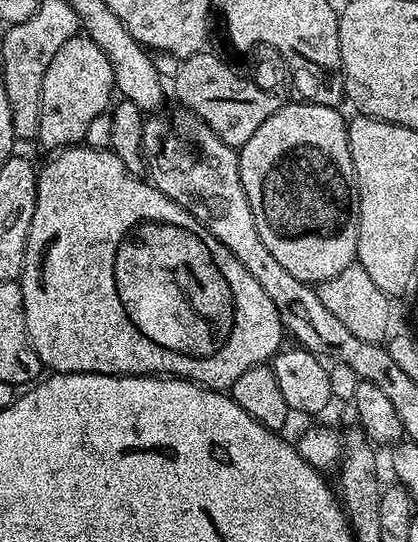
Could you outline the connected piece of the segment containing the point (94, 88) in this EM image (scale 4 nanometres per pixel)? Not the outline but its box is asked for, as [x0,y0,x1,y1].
[36,34,116,150]

